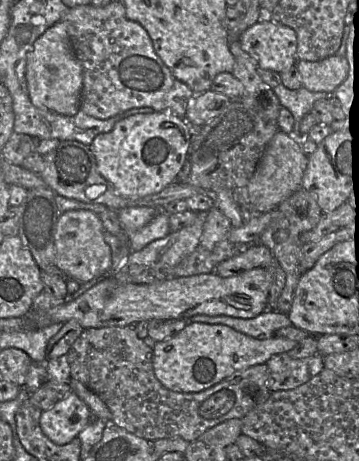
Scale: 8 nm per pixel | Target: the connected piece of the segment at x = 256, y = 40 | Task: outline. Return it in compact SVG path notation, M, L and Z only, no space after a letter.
M272 20L252 25L241 35L240 44L260 68L277 73L287 72L298 61L295 31Z

